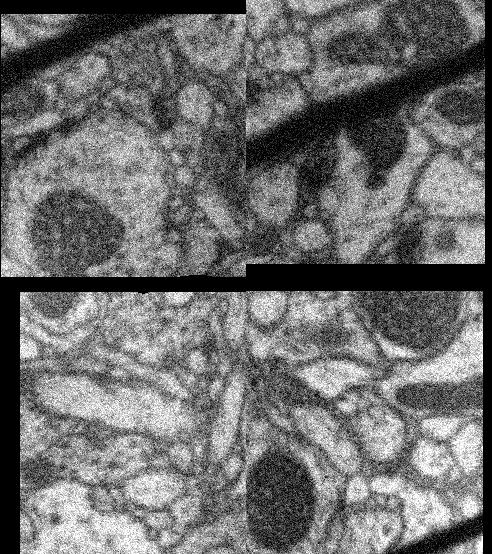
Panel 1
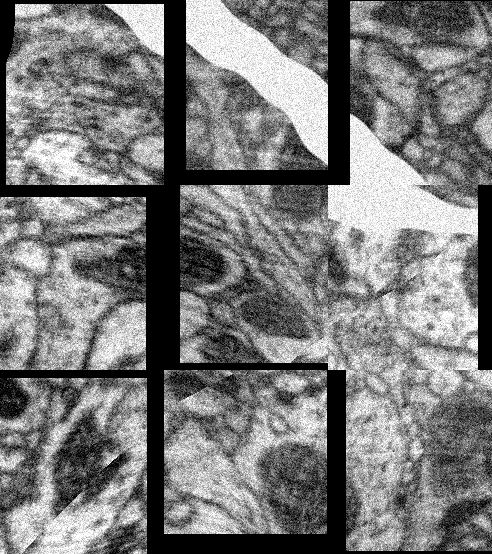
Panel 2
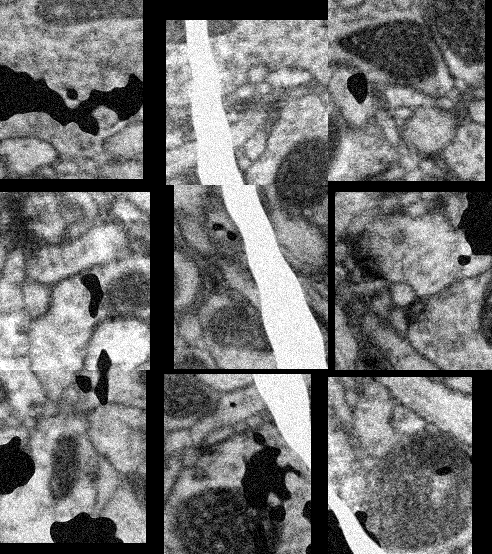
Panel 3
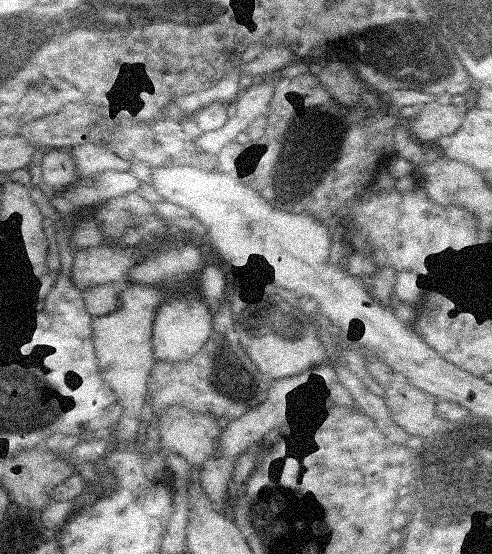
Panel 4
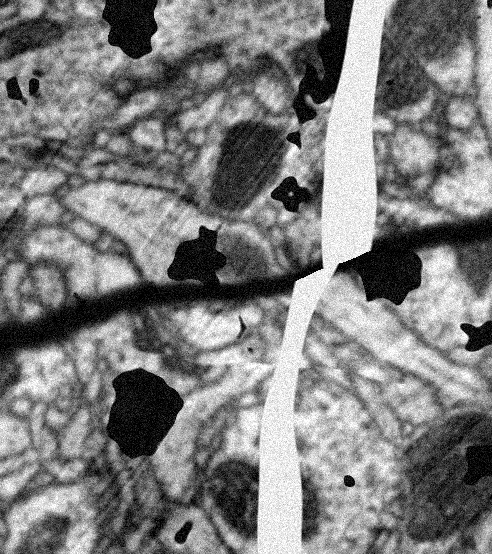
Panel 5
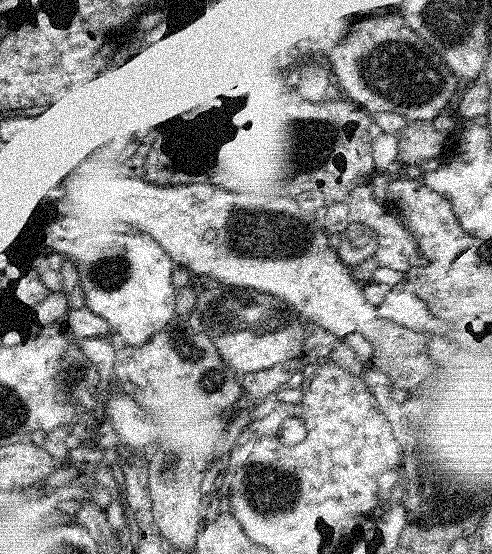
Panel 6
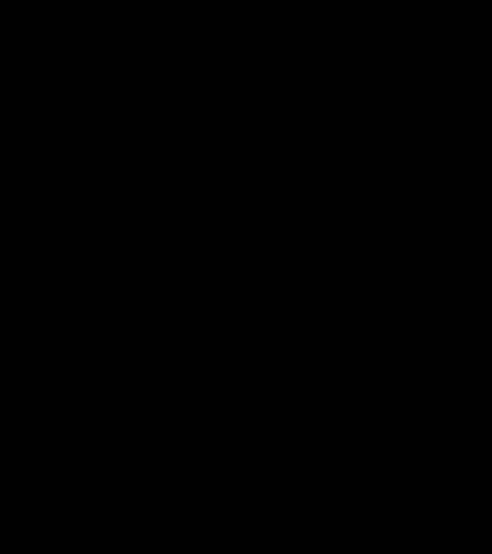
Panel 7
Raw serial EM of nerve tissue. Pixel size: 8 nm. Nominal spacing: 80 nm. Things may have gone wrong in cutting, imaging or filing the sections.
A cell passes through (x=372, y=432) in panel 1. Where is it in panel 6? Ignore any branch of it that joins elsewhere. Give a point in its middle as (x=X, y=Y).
(x=419, y=143)

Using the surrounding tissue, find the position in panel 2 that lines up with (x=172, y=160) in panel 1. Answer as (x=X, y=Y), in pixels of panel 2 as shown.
(x=408, y=433)

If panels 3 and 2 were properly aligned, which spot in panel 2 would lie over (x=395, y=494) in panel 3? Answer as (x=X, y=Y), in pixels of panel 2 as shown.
(x=434, y=450)

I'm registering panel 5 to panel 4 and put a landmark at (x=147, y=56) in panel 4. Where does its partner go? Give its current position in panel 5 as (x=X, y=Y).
(x=78, y=73)

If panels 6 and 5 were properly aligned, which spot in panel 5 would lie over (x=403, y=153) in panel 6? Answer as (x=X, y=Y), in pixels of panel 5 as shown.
(x=401, y=163)

